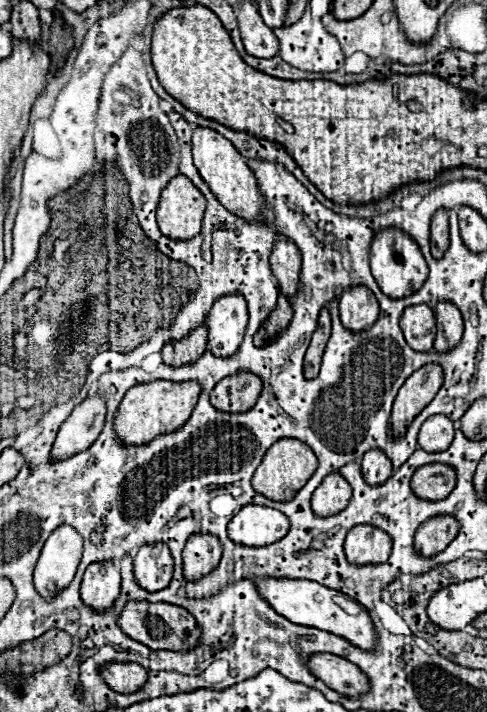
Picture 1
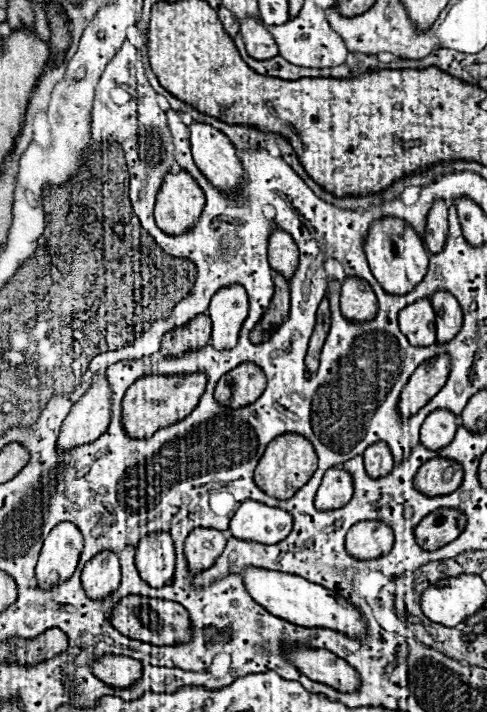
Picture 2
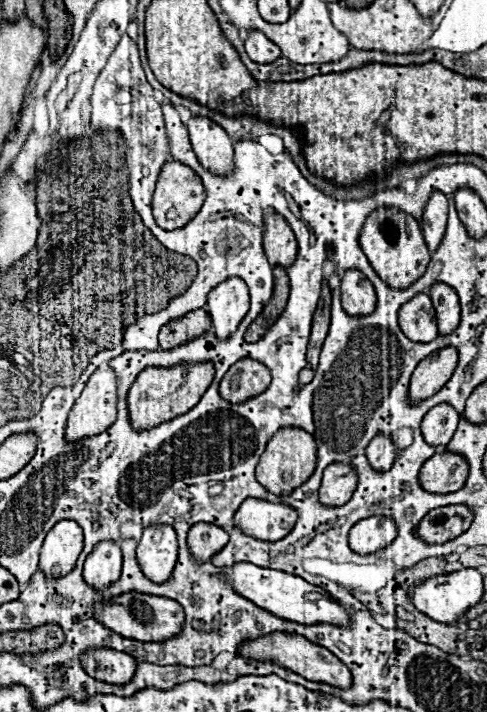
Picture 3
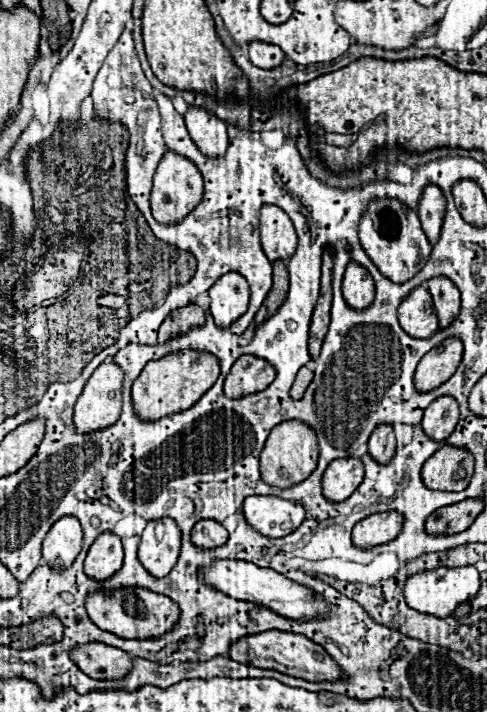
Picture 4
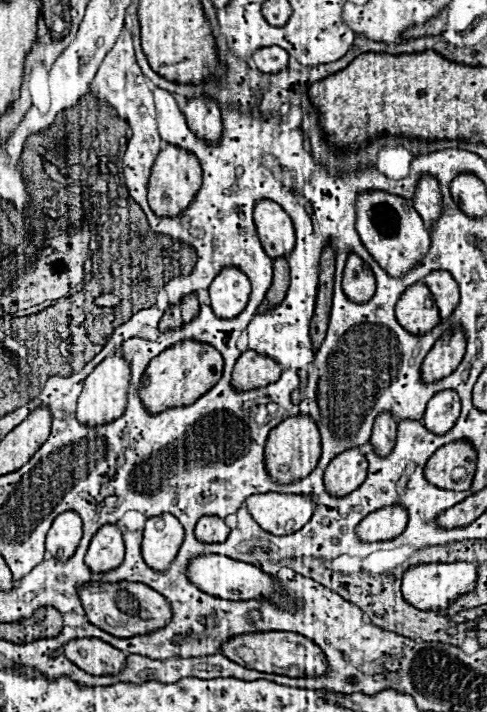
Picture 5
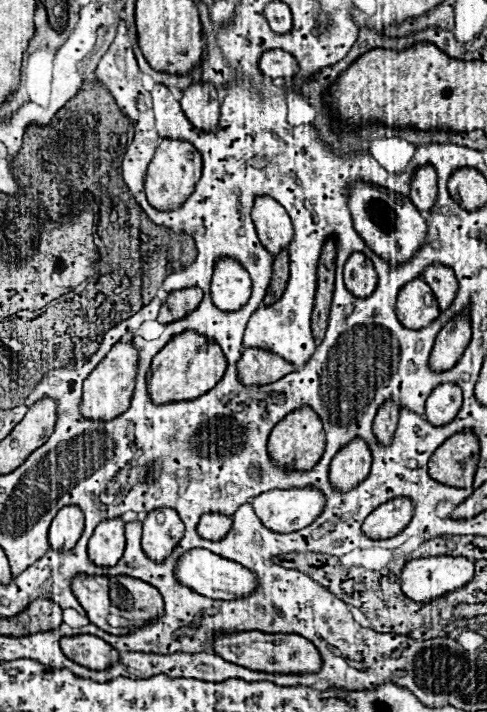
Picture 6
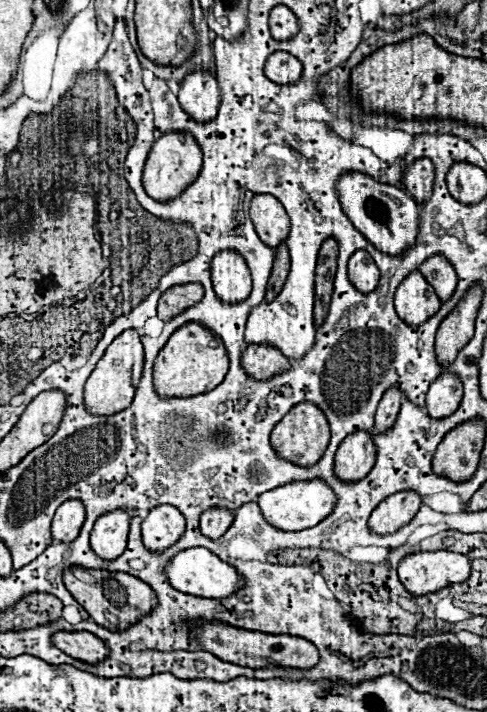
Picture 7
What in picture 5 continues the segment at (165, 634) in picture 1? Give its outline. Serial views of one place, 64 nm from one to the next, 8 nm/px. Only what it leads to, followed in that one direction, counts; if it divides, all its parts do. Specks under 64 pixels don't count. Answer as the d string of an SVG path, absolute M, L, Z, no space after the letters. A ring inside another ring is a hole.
M120 580L114 584L108 582L88 582L78 588L82 606L86 610L86 618L90 624L98 626L100 630L114 634L118 638L132 638L138 634L148 634L156 628L162 628L172 618L170 606L166 598L140 582ZM114 620L114 624L110 624Z

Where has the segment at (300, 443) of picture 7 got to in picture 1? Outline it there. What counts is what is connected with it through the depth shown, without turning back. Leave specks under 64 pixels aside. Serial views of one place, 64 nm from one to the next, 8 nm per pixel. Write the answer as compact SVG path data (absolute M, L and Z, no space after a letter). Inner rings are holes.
M282 438L268 448L262 464L254 472L252 486L256 488L256 492L268 496L270 500L288 502L312 478L316 468L318 468L318 460L316 460L312 448L308 448L304 442L300 442L296 438Z

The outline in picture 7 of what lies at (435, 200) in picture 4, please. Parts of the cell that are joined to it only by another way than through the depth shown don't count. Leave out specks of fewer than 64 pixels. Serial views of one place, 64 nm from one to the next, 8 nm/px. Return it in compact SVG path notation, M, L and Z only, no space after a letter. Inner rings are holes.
M418 158L414 160L404 176L404 186L408 190L408 194L416 200L416 202L424 202L428 200L428 196L432 194L432 180L434 180L434 168L432 162L428 158Z

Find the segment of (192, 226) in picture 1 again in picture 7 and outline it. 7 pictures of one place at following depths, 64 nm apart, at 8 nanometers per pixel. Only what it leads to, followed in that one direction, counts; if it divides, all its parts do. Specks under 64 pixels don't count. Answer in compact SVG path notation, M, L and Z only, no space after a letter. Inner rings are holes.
M166 132L150 148L142 182L148 196L152 196L154 200L170 200L172 196L180 196L180 192L184 192L184 188L188 188L188 184L196 180L200 168L202 152L196 138L190 132Z

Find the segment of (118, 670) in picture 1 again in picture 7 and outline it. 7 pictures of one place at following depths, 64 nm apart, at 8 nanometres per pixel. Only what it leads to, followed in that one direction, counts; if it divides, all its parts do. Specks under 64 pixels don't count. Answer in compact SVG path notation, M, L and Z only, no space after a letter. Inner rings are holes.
M54 632L52 634L52 644L62 650L68 652L68 656L76 656L76 660L84 660L88 664L98 664L100 660L104 660L108 656L108 648L106 644L96 638L90 632Z

